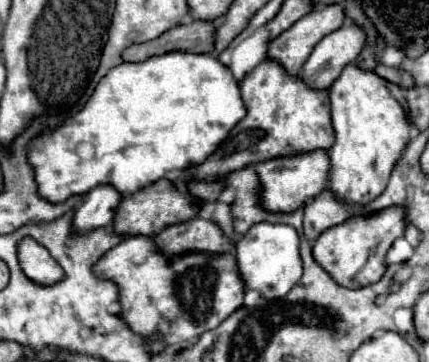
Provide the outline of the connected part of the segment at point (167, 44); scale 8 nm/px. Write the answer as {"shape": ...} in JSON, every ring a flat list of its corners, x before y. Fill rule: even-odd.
{"shape":[[193,21,187,25,177,25,153,41,131,45,123,51,123,61,145,61,153,55,163,55,171,51,183,53,211,53,211,33,213,23]]}

